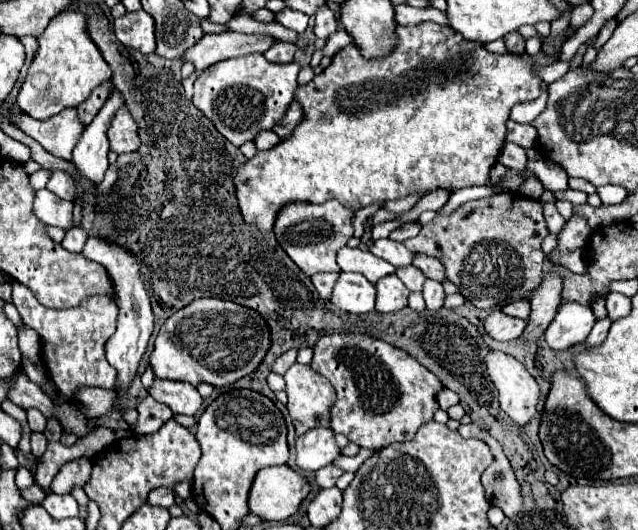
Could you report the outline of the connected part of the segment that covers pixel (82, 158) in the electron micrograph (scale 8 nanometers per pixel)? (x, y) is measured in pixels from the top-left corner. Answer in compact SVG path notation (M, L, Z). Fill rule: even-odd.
M111 84L109 100L103 104L103 108L95 116L95 120L85 128L85 132L81 134L81 140L77 142L77 146L73 150L73 164L77 166L77 170L85 178L89 178L97 184L103 180L103 174L109 166L107 164L107 152L109 152L107 130L109 130L109 124L111 124L115 112L123 106L125 106L123 94Z

